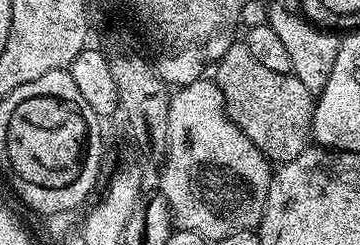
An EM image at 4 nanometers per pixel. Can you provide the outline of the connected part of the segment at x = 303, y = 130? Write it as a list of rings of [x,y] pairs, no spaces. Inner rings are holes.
[[[235,41],[215,64],[215,82],[225,102],[225,113],[265,158],[280,165],[299,157],[311,143],[315,97],[291,73],[275,73],[259,65],[244,42]]]

